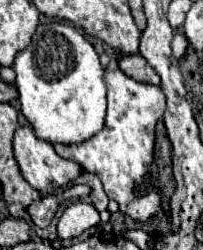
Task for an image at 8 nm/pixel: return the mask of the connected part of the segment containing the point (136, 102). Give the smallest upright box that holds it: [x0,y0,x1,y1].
[53,57,165,221]

